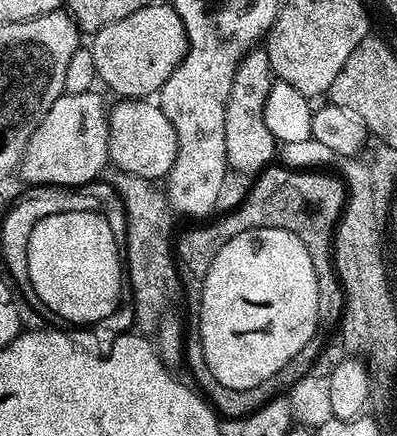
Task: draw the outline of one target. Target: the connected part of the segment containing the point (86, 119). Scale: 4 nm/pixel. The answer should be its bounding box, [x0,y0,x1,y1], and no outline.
[20,90,110,189]

